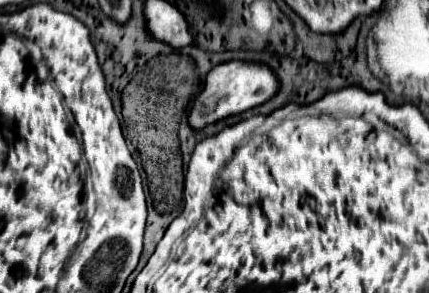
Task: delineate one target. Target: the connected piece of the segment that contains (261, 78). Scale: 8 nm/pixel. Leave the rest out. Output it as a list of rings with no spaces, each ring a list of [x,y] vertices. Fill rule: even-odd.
[[[226,61],[216,65],[204,83],[202,93],[196,97],[194,107],[190,111],[190,125],[194,129],[202,129],[208,123],[214,123],[218,119],[224,119],[228,115],[236,115],[242,113],[250,107],[262,105],[268,99],[272,99],[280,89],[280,79],[274,73],[274,69],[270,69],[264,63],[254,63],[254,61]]]

